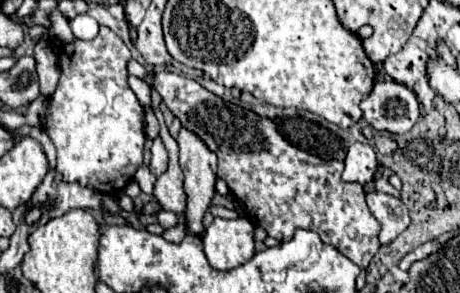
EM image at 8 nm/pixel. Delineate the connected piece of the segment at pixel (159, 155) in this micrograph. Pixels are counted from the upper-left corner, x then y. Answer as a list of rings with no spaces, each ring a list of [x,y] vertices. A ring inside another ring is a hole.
[[[155,138],[153,140],[153,146],[151,146],[151,164],[149,164],[149,170],[155,174],[155,176],[161,176],[165,170],[167,170],[167,150],[161,142],[161,138]]]

